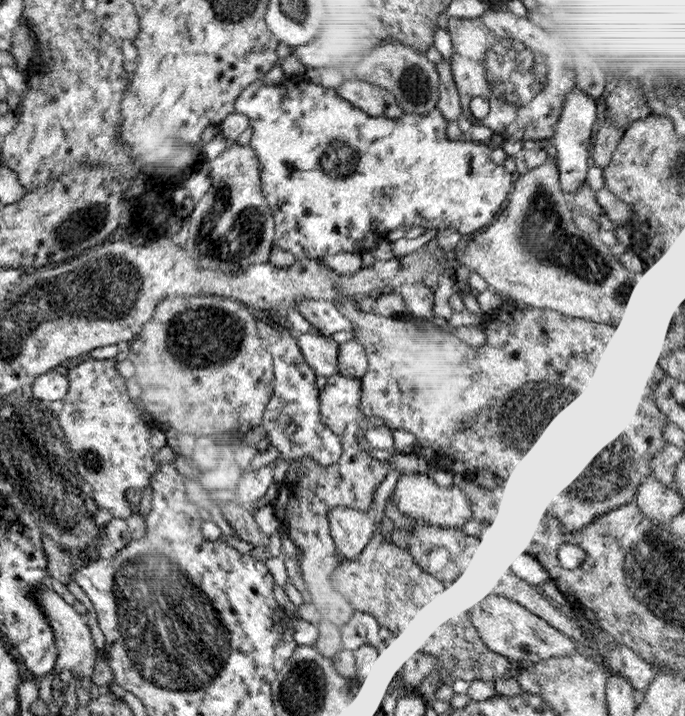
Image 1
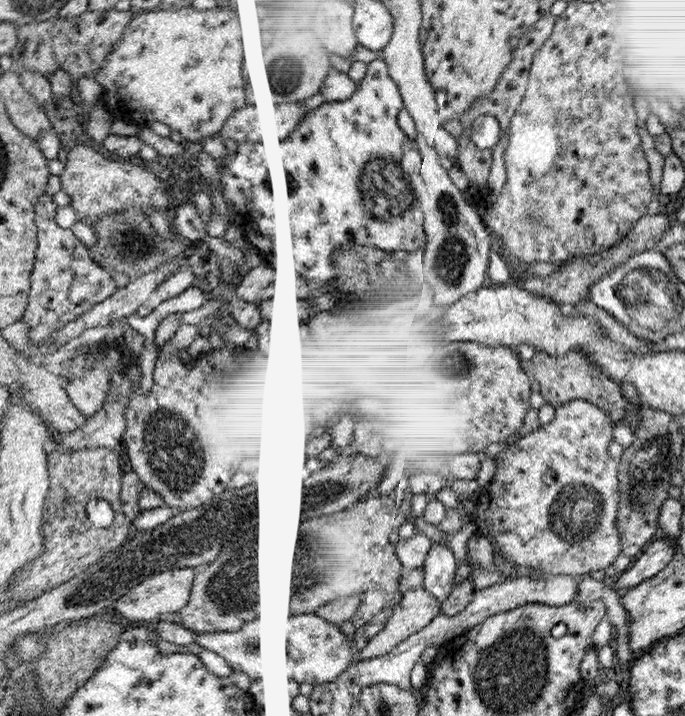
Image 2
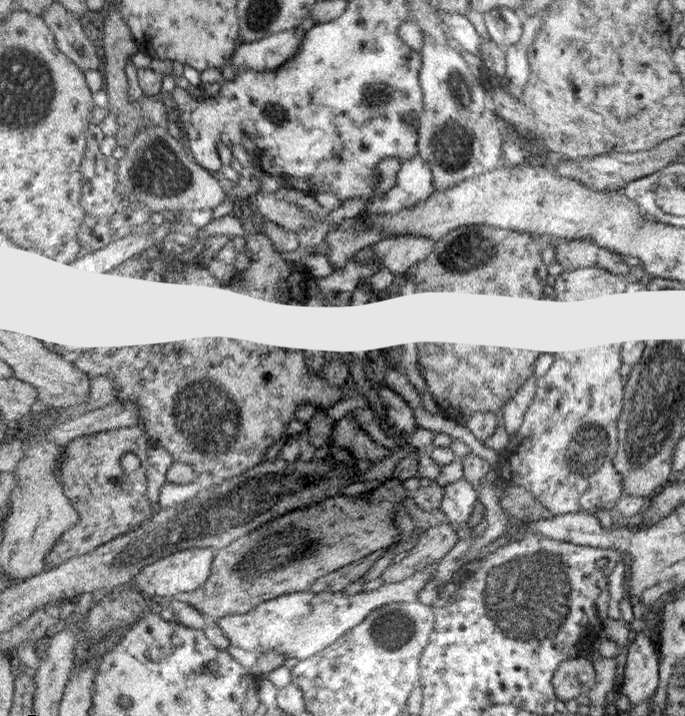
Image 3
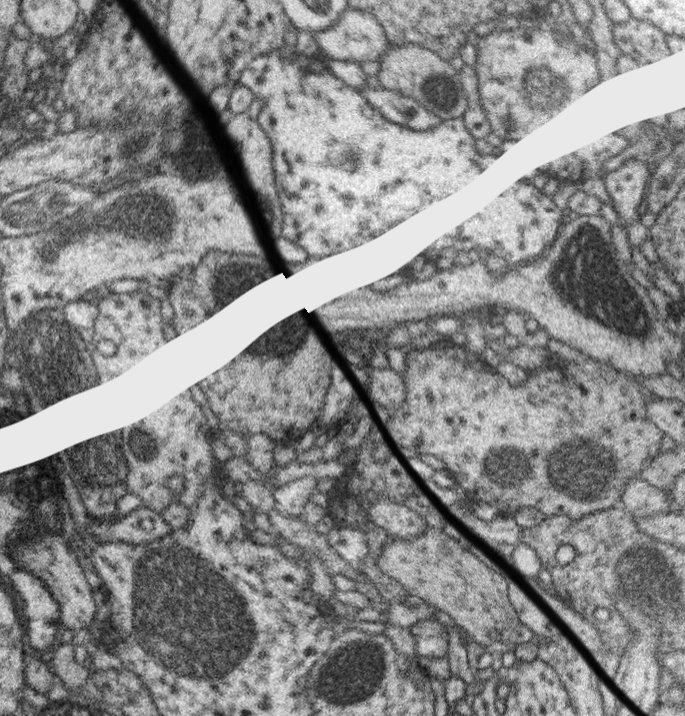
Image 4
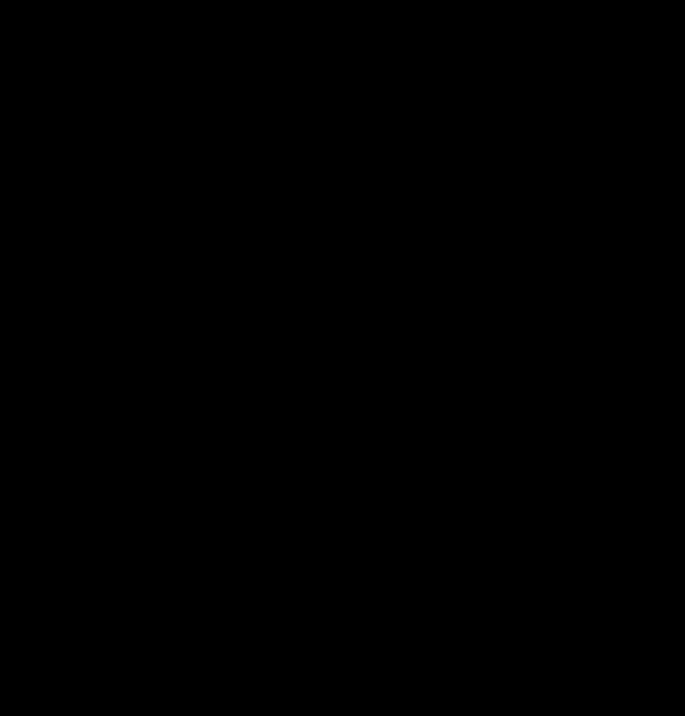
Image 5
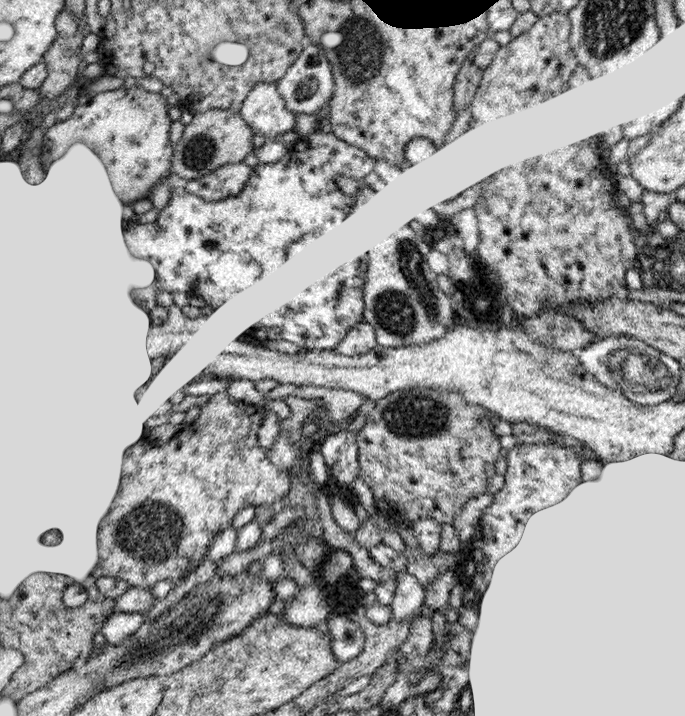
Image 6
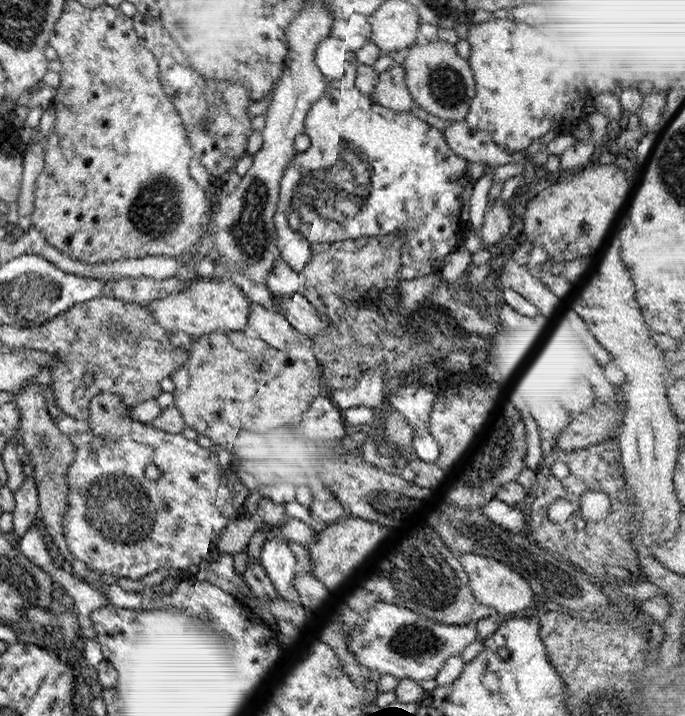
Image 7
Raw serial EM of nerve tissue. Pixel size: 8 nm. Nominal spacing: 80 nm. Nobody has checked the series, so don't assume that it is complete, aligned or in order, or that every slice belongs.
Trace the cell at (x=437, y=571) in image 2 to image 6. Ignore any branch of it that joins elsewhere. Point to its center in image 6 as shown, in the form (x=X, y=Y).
(x=409, y=598)

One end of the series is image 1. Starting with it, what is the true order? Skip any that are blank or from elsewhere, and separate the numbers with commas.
1, 4, 6, 3, 2, 7

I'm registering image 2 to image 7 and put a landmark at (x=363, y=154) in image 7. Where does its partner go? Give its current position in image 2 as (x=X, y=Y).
(x=359, y=158)

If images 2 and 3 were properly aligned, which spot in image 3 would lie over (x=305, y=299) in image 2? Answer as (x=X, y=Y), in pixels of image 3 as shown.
(x=307, y=218)

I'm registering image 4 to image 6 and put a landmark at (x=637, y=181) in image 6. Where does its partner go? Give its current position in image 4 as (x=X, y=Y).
(x=69, y=24)

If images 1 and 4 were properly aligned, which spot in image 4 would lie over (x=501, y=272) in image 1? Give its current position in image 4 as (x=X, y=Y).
(x=549, y=310)

